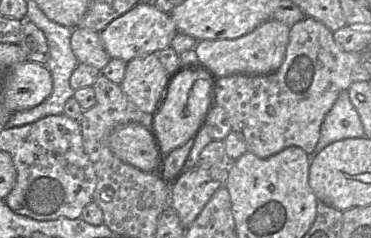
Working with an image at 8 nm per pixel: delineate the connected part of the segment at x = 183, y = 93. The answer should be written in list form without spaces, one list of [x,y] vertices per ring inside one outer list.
[[[185,71],[174,79],[168,90],[167,98],[161,109],[154,115],[152,123],[158,148],[161,152],[159,157],[163,162],[165,161],[165,155],[185,145],[186,141],[195,132],[207,106],[207,89],[208,81],[197,73]]]

